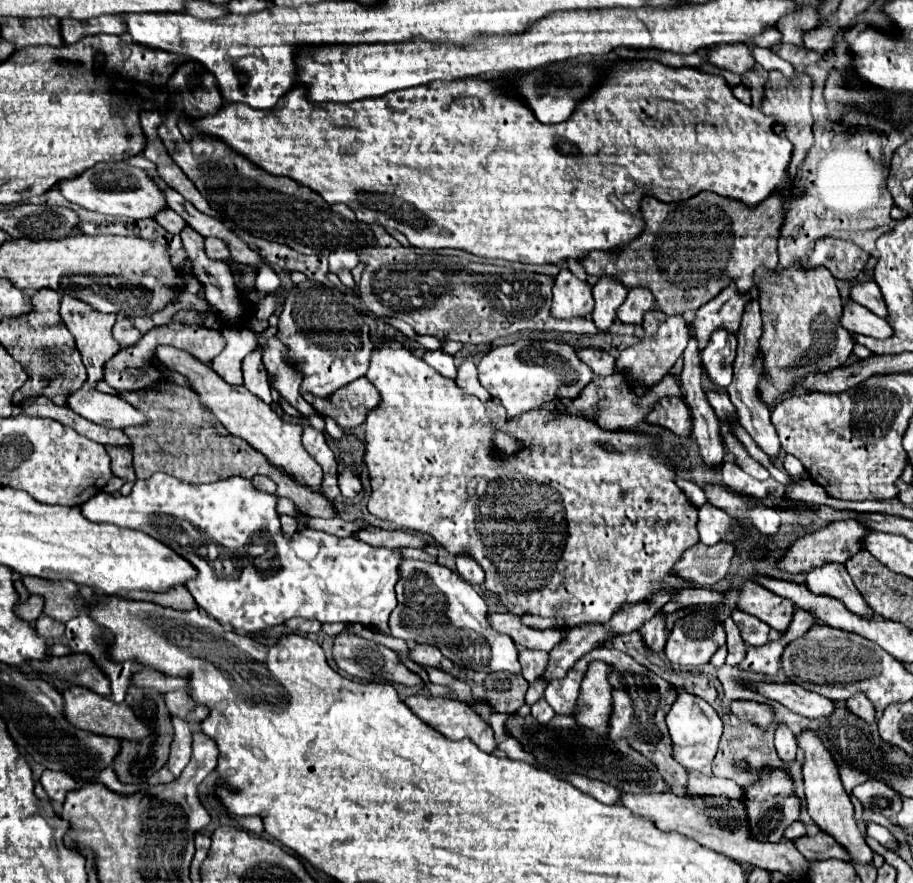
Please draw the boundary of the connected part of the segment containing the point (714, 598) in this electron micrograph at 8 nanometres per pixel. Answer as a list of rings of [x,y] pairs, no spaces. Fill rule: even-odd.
[[[679,588],[677,592],[671,594],[671,600],[661,608],[661,612],[671,614],[683,606],[693,606],[693,604],[721,604],[723,596],[713,590],[705,588]]]

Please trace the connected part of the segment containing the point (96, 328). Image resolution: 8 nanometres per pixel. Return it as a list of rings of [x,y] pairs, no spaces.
[[[63,296],[61,298],[61,320],[63,324],[67,326],[67,330],[75,336],[75,342],[77,342],[77,350],[81,352],[81,358],[83,358],[83,364],[87,368],[87,384],[93,388],[97,380],[103,378],[103,364],[105,360],[109,360],[121,346],[113,340],[111,336],[111,328],[115,326],[115,314],[103,314],[103,312],[97,312],[93,310],[89,304],[77,300],[77,298],[71,298],[71,296]]]

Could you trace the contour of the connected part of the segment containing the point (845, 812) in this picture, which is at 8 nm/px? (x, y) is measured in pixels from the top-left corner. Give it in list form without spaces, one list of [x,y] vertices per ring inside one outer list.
[[[809,728],[801,730],[801,734],[797,736],[797,744],[805,752],[803,780],[805,780],[805,798],[807,798],[809,816],[815,820],[815,824],[825,834],[833,836],[837,840],[837,844],[841,844],[849,852],[851,866],[873,866],[873,850],[867,846],[863,834],[857,828],[857,822],[853,818],[853,802],[851,802],[851,796],[847,794],[847,790],[843,788],[839,768],[837,768],[837,762],[835,762],[831,750]]]

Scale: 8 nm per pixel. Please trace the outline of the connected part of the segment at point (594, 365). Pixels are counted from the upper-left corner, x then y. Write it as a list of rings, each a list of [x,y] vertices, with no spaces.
[[[577,348],[575,352],[581,358],[581,362],[585,362],[595,374],[599,374],[599,376],[613,374],[615,358],[611,354],[607,354],[603,350],[597,350],[597,348]]]

